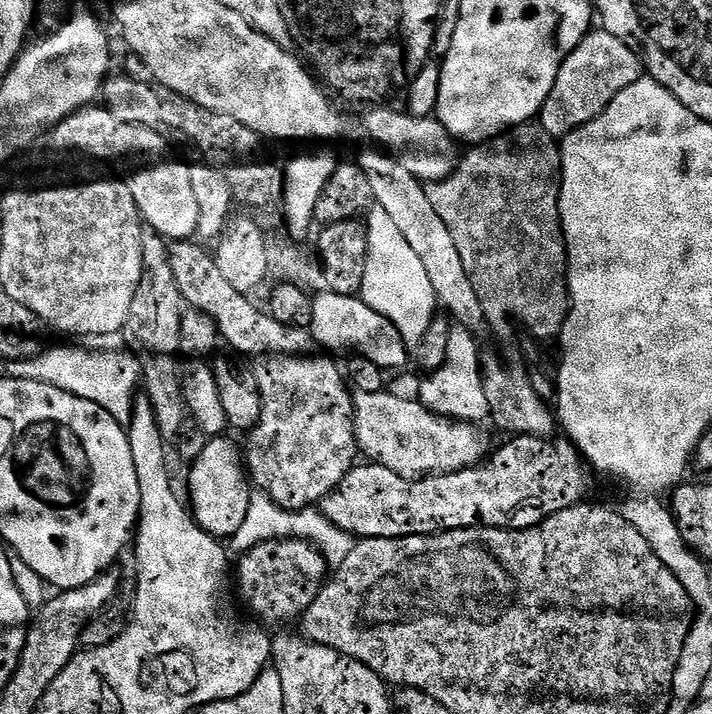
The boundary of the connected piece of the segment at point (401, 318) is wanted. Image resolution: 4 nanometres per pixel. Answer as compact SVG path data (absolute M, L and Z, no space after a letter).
M373 207L367 213L366 223L370 250L366 258L366 278L362 278L359 299L390 322L394 322L398 334L402 334L405 342L410 346L415 345L426 338L426 330L430 330L432 317L438 312L434 286L430 286L426 266L422 266L422 258L414 254L410 242L402 238L402 230L398 230L398 225L390 218L390 214L386 214L386 210Z

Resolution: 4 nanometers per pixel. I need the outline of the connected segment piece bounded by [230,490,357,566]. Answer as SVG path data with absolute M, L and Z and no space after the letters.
M256 490L250 498L250 510L246 510L246 519L242 522L242 527L230 538L230 548L233 553L243 554L252 549L255 544L267 540L307 540L320 549L320 553L332 566L339 566L349 556L350 550L354 550L357 543L349 532L331 524L324 517L324 513L315 507L291 512L278 506L278 502L274 502L264 492Z

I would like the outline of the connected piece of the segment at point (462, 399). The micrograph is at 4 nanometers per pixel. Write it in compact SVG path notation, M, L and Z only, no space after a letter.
M459 326L453 327L450 334L450 354L446 362L427 377L428 381L420 388L418 399L425 408L449 420L484 422L490 413L486 402L486 386L482 375L482 356L476 353L476 340L471 331Z

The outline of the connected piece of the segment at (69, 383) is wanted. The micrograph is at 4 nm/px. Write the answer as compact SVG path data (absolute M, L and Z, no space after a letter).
M121 333L95 337L91 344L92 351L74 346L49 347L34 359L9 361L5 365L5 375L9 379L50 384L63 392L94 402L126 426L132 418L133 402L142 380L140 363L127 349Z

